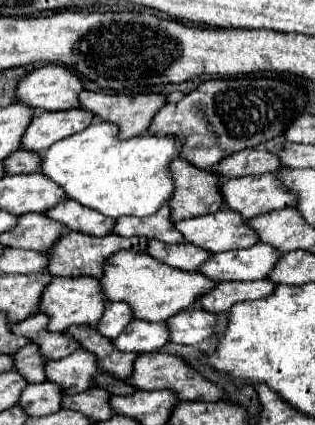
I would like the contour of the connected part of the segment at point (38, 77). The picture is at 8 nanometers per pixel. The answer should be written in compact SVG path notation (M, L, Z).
M60 65L38 67L28 73L18 89L18 101L34 109L46 111L62 111L62 109L78 109L80 93L84 91L84 83L78 75Z

